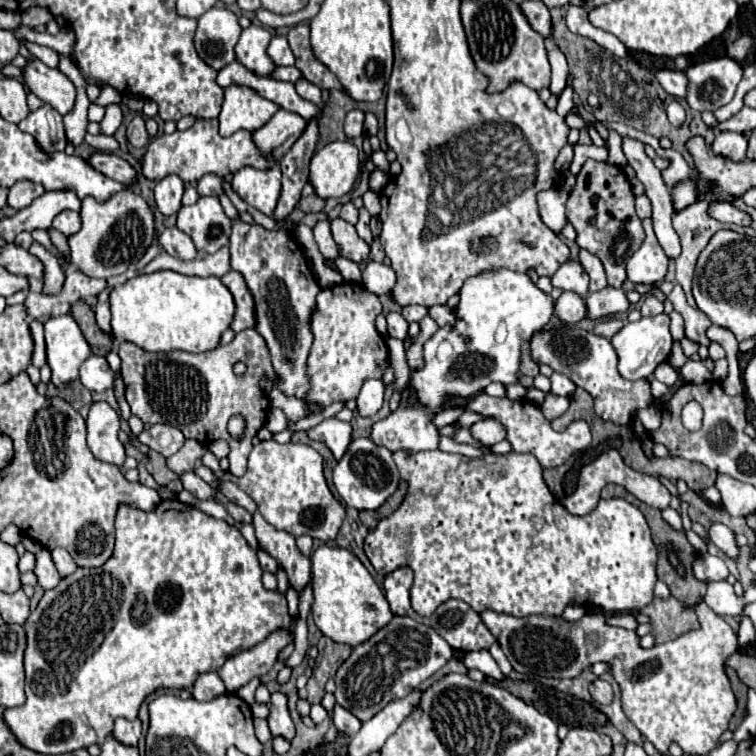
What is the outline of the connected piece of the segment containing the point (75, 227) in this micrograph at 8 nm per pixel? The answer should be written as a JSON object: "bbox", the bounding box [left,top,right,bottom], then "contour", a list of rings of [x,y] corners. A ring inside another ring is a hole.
{"bbox":[53,211,81,237],"contour":[[[61,211],[55,219],[53,219],[53,227],[57,231],[61,231],[65,237],[77,233],[81,229],[81,215],[75,211]]]}

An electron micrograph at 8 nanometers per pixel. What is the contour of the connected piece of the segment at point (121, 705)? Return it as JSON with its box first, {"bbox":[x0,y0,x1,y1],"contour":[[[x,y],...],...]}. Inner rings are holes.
{"bbox":[3,501,295,755],"contour":[[[163,501],[151,513],[121,505],[119,511],[117,511],[115,529],[117,529],[117,539],[115,539],[113,557],[97,569],[79,567],[73,575],[61,579],[61,583],[53,591],[45,591],[45,595],[39,601],[37,609],[25,621],[25,633],[27,633],[25,695],[27,695],[27,701],[21,707],[5,709],[3,711],[3,721],[9,725],[9,729],[17,737],[17,741],[23,747],[29,747],[31,751],[37,751],[37,753],[43,753],[43,755],[59,755],[59,753],[69,753],[69,751],[77,751],[77,749],[83,749],[83,747],[87,749],[93,743],[101,745],[105,741],[105,737],[113,731],[113,721],[117,717],[123,717],[123,719],[129,719],[129,721],[135,719],[141,703],[153,691],[163,689],[163,687],[187,689],[189,685],[195,683],[197,675],[207,673],[207,671],[217,671],[225,663],[227,657],[237,655],[239,651],[255,647],[257,643],[265,641],[273,631],[293,633],[293,629],[295,629],[293,619],[285,611],[285,603],[287,603],[285,597],[279,595],[279,593],[267,591],[263,587],[263,583],[261,583],[263,569],[259,567],[257,553],[249,547],[249,543],[245,541],[245,537],[241,535],[241,531],[235,525],[219,521],[219,519],[199,511],[197,507],[185,505],[181,501]],[[107,605],[109,605],[109,611],[111,611],[111,617],[113,617],[113,625],[111,625],[109,633],[105,631],[101,643],[95,647],[95,627],[107,627]]]}

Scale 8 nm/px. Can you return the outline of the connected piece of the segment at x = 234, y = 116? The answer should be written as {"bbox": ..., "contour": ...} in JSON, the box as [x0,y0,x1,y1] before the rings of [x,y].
{"bbox":[219,87,277,137],"contour":[[[227,87],[219,113],[219,133],[229,137],[239,129],[257,131],[277,109],[277,103],[257,95],[257,91],[249,91],[249,87]]]}

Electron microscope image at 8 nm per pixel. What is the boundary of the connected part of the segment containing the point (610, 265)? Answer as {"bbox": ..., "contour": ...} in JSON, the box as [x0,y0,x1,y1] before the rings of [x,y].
{"bbox":[567,159,645,287],"contour":[[[587,159],[577,173],[577,185],[567,199],[567,221],[577,233],[575,243],[601,259],[607,271],[607,283],[611,287],[621,287],[627,277],[627,259],[641,247],[645,239],[641,219],[635,213],[635,195],[623,169],[595,159]]]}

